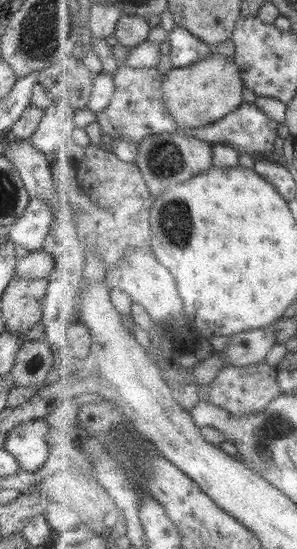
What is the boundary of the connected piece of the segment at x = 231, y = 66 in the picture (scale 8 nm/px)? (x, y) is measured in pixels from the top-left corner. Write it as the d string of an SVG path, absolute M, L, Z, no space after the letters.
M216 52L214 56L198 61L192 67L172 69L166 75L164 96L167 97L171 114L181 126L205 128L238 111L246 103L246 87L247 84L235 59Z

